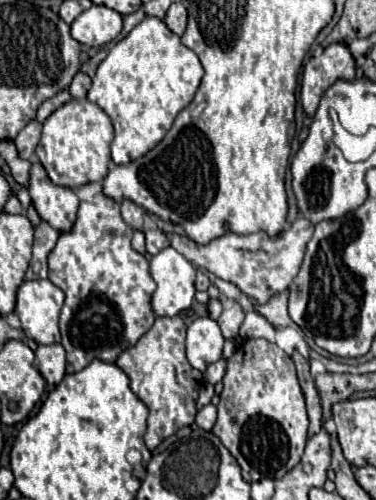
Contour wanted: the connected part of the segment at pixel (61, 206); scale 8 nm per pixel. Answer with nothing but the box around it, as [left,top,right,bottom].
[28,161,80,233]

